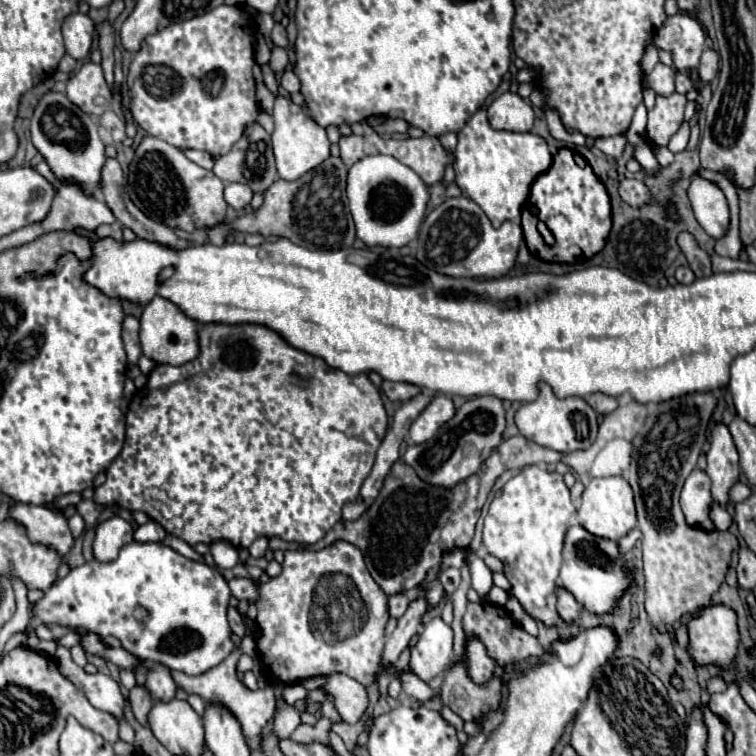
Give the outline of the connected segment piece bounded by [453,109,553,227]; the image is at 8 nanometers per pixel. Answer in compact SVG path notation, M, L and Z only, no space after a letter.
M479 109L463 127L455 151L455 183L461 193L473 199L489 217L493 227L503 221L519 219L521 207L527 201L533 179L551 167L551 153L547 141L535 133L497 131L489 125L487 115Z

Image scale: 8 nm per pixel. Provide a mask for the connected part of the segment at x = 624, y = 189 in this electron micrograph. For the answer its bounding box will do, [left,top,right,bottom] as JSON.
[619,179,647,205]

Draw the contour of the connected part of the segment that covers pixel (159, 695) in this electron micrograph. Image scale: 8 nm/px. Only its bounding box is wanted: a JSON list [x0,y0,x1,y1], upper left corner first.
[147,663,175,701]

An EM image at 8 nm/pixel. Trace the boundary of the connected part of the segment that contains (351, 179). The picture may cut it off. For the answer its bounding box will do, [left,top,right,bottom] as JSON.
[347,155,429,249]

